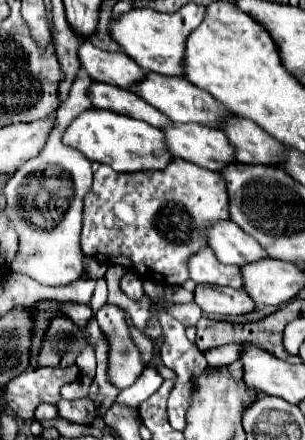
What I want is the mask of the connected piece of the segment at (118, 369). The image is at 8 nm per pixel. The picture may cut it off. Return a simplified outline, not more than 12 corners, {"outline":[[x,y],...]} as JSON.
{"outline":[[105,304],[99,328],[109,344],[107,378],[131,386],[145,370],[125,310]]}

